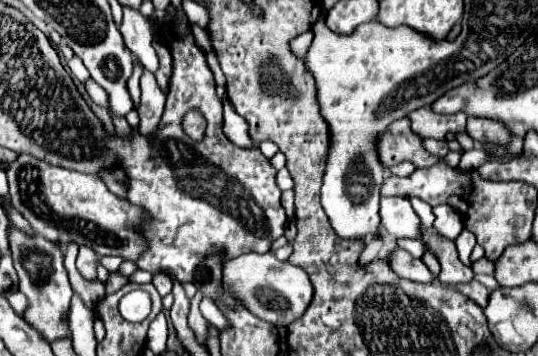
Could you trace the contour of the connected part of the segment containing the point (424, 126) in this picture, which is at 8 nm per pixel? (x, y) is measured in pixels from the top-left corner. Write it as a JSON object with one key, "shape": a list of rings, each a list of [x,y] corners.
{"shape":[[[430,107],[426,109],[418,109],[416,113],[408,115],[412,121],[412,129],[420,135],[420,137],[434,137],[434,139],[444,139],[446,133],[458,133],[466,129],[466,115],[454,113],[454,115],[436,115],[430,113]]]}

